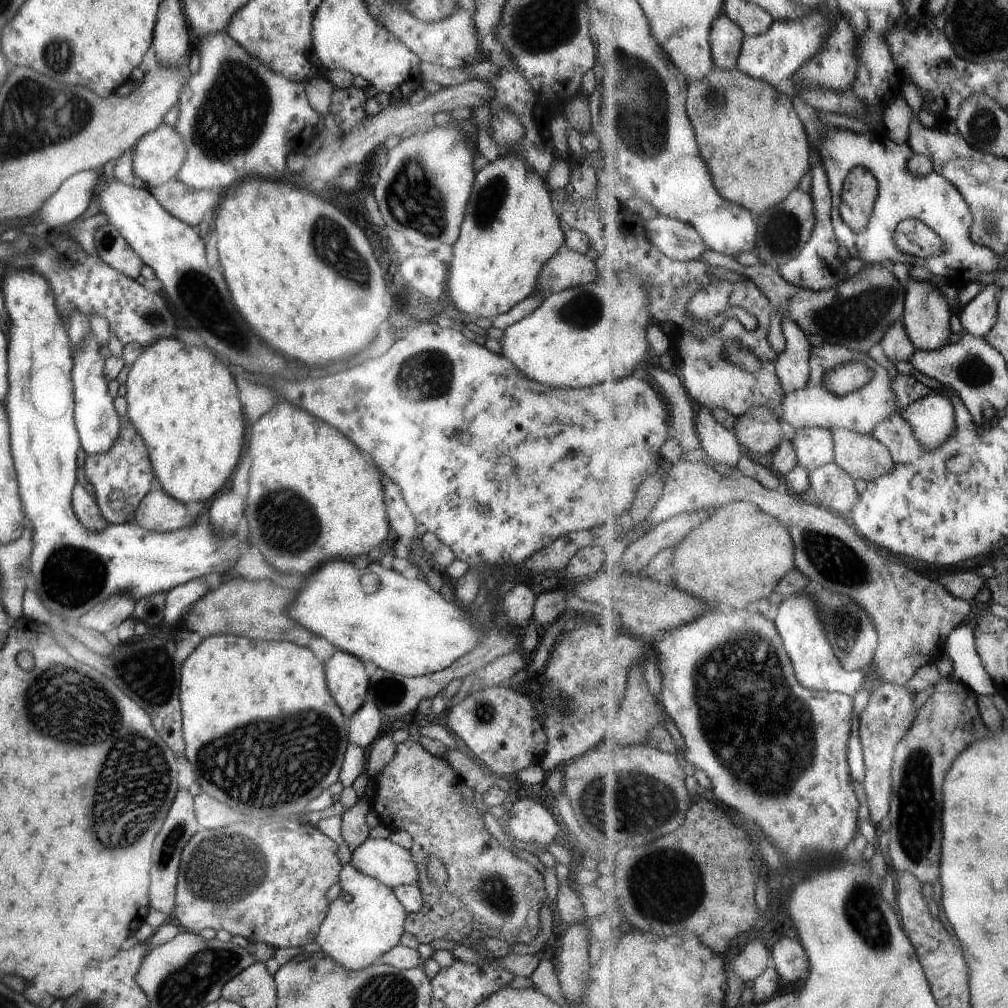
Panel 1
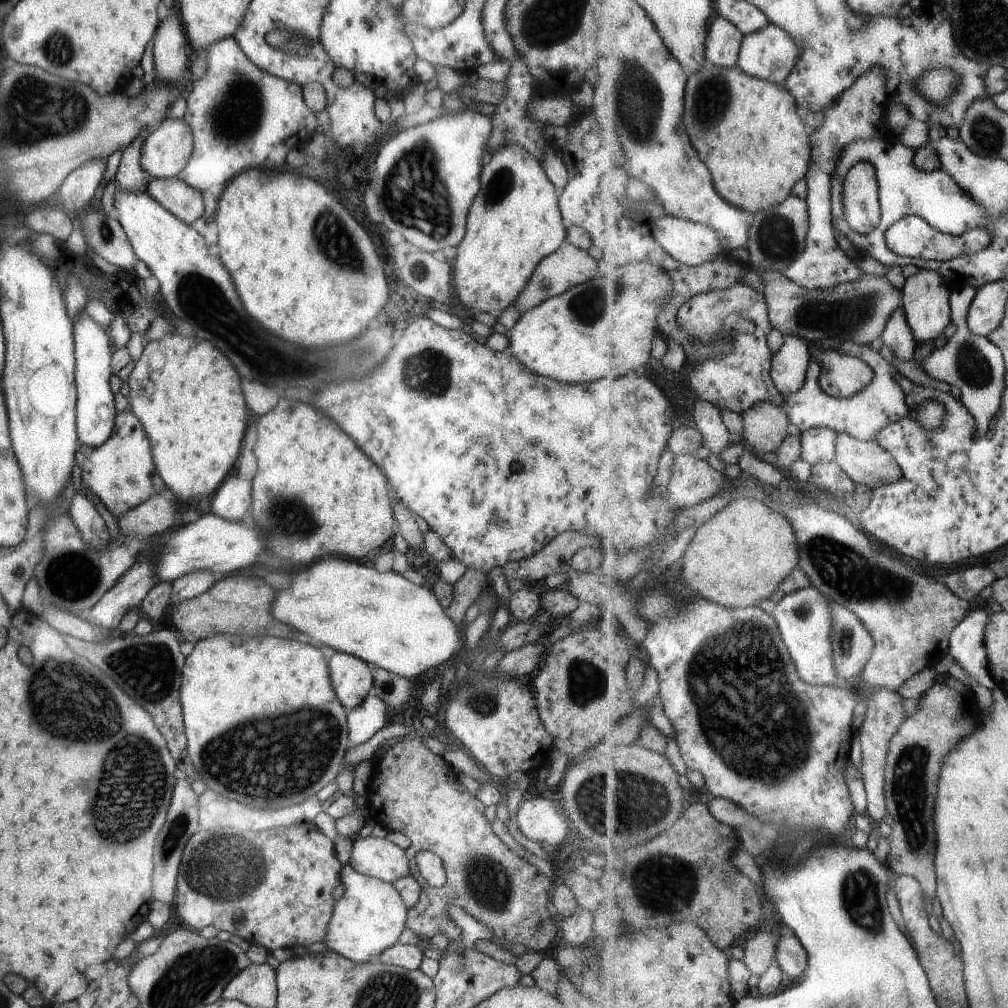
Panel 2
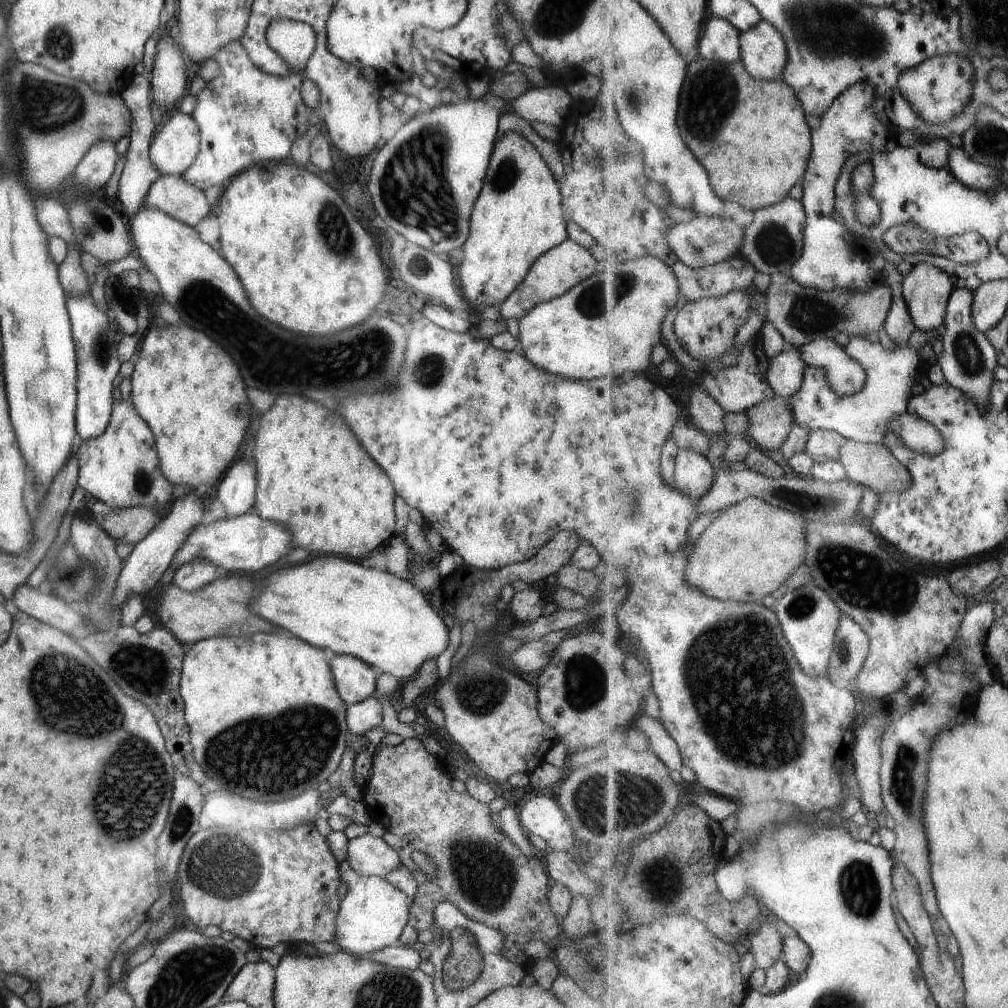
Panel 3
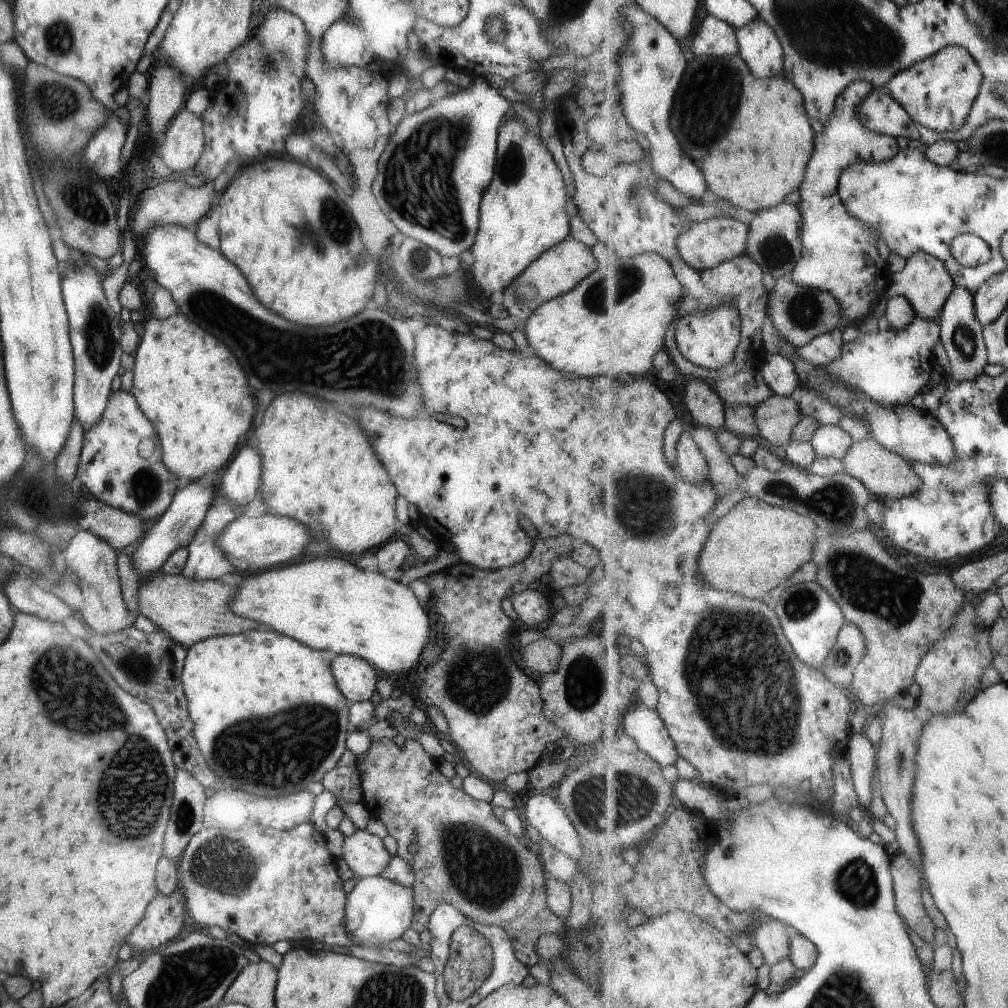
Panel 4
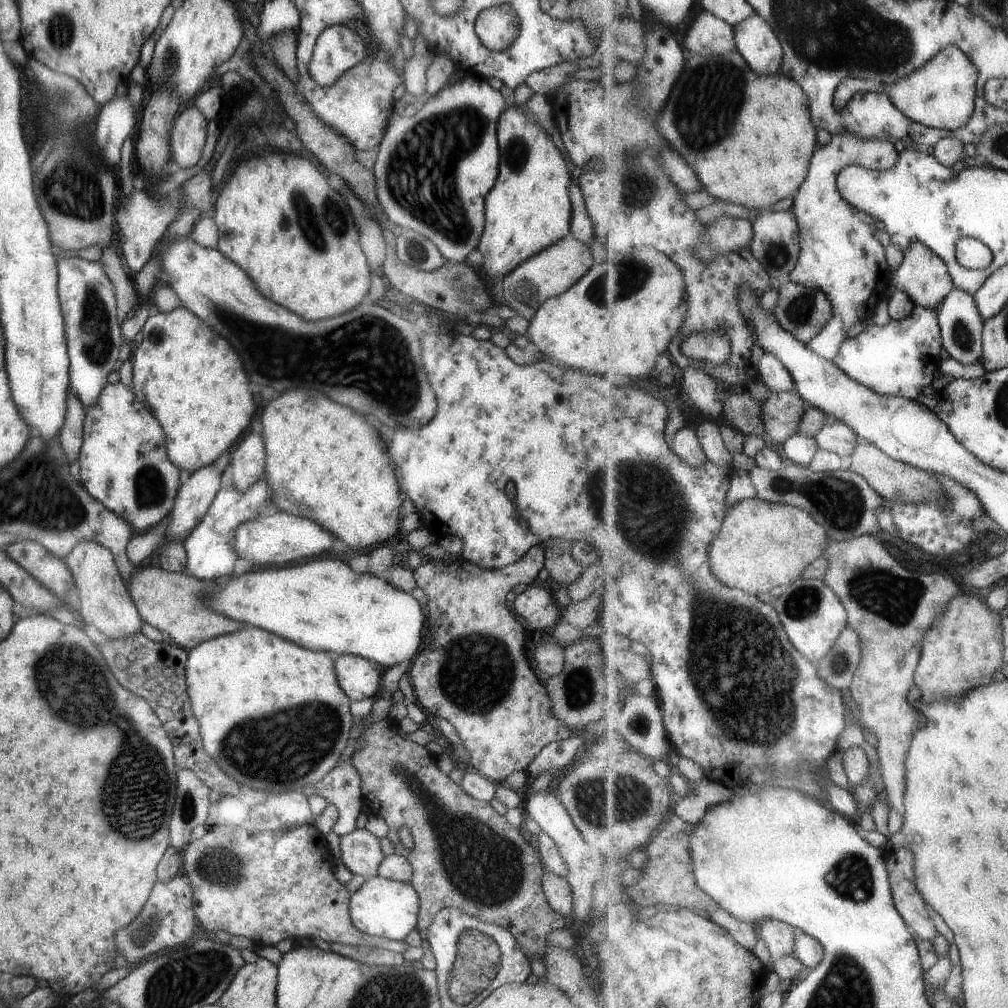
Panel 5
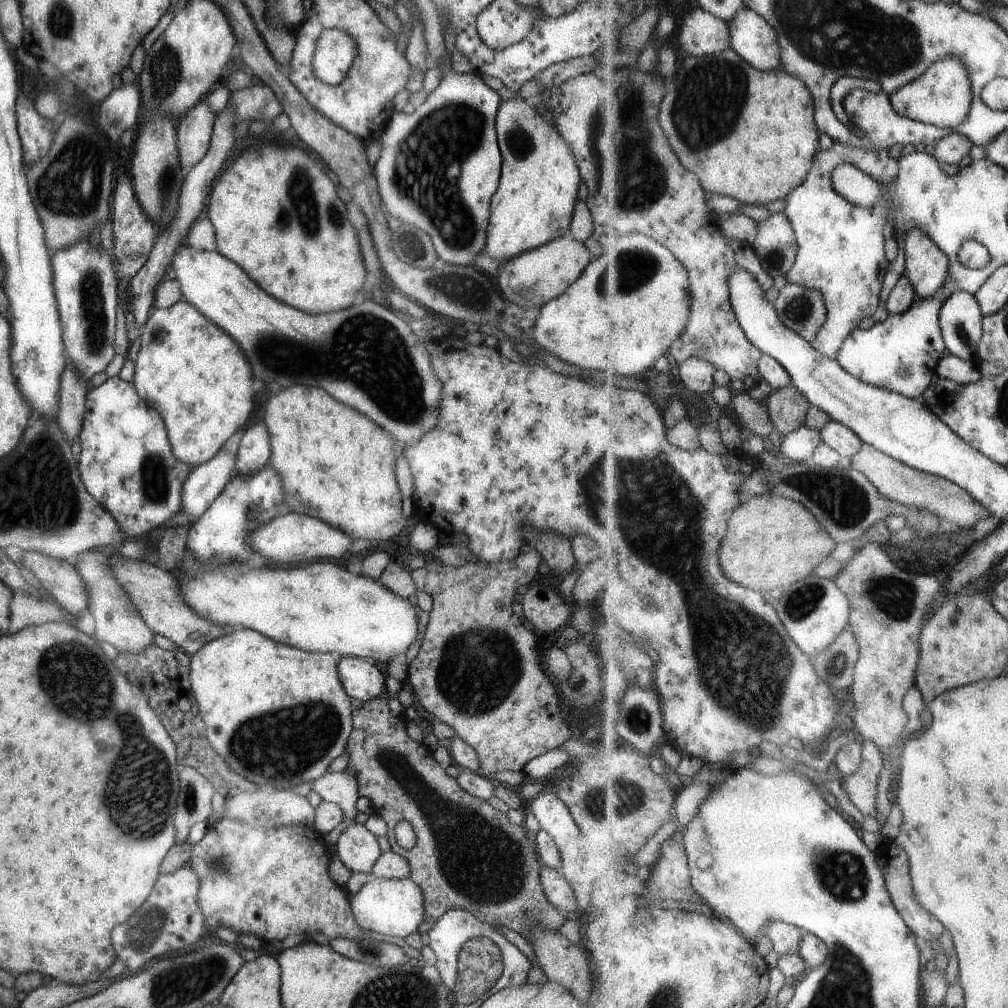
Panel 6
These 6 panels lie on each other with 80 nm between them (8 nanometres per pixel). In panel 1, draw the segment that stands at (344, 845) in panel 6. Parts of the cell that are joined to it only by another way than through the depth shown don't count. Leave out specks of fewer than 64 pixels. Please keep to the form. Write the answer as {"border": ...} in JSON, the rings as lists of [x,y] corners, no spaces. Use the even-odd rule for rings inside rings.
{"border":[[[367,837],[352,850],[349,863],[361,874],[382,882],[390,889],[418,883],[411,853],[389,839]]]}

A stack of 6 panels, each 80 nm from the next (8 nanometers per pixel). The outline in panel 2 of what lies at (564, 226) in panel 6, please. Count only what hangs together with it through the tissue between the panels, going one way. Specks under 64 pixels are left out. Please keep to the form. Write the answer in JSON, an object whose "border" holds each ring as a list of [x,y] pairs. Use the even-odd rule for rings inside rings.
{"border":[[[505,143],[496,148],[491,159],[481,167],[479,190],[468,208],[463,238],[456,246],[456,256],[450,276],[457,300],[476,315],[480,312],[499,314],[515,300],[535,265],[541,258],[551,254],[565,242],[566,229],[558,207],[558,190],[547,179],[541,163],[523,147],[515,143]]]}

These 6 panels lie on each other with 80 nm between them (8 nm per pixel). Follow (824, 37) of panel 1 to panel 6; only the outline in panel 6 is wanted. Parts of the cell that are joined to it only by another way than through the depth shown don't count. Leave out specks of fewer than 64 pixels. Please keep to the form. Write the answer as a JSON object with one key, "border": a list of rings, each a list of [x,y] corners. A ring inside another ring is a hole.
{"border":[[[751,8],[741,10],[735,20],[729,20],[731,28],[731,41],[732,48],[745,58],[751,66],[757,70],[765,70],[765,72],[773,72],[773,70],[782,69],[781,56],[782,49],[778,45],[778,36],[776,35],[775,28],[763,16],[757,14]]]}

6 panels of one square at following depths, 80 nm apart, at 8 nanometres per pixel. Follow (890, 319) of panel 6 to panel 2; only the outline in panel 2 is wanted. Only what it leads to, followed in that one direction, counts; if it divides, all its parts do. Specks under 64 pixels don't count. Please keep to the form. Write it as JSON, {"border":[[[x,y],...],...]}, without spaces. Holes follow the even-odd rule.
{"border":[[[854,340],[845,341],[838,351],[864,360],[874,370],[871,384],[851,398],[838,399],[823,390],[819,382],[822,364],[811,359],[805,384],[797,392],[784,396],[783,410],[788,414],[790,422],[803,433],[811,429],[826,428],[834,430],[838,435],[848,434],[860,441],[875,442],[887,426],[911,414],[912,408],[907,404],[908,394],[903,393],[903,382],[899,382],[899,366],[887,362],[878,350]]]}

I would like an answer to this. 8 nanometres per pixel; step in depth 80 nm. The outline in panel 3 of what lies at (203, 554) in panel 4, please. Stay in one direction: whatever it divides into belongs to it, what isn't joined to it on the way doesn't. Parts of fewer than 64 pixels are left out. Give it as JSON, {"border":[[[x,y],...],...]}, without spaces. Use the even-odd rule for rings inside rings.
{"border":[[[199,557],[177,567],[172,583],[181,590],[194,591],[222,575],[223,570],[218,570],[213,563],[206,561],[205,557]]]}

